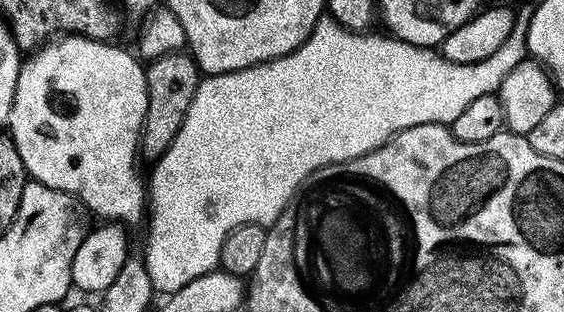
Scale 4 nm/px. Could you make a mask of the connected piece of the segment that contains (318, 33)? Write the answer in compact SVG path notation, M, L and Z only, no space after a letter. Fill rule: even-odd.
M324 16L293 53L232 74L213 74L200 81L181 132L177 132L173 144L169 144L160 158L154 159L151 178L149 174L145 265L156 291L164 290L164 295L170 296L189 284L189 280L197 280L197 276L216 269L227 233L250 222L270 227L315 170L333 162L350 162L377 149L399 133L395 129L399 122L403 122L404 130L410 128L407 122L451 124L459 117L459 110L465 111L459 106L459 86L451 90L443 82L451 82L455 70L463 78L463 70L479 70L479 66L453 63L434 49L408 42L401 44L394 36L382 38L375 33L344 30L338 20Z

